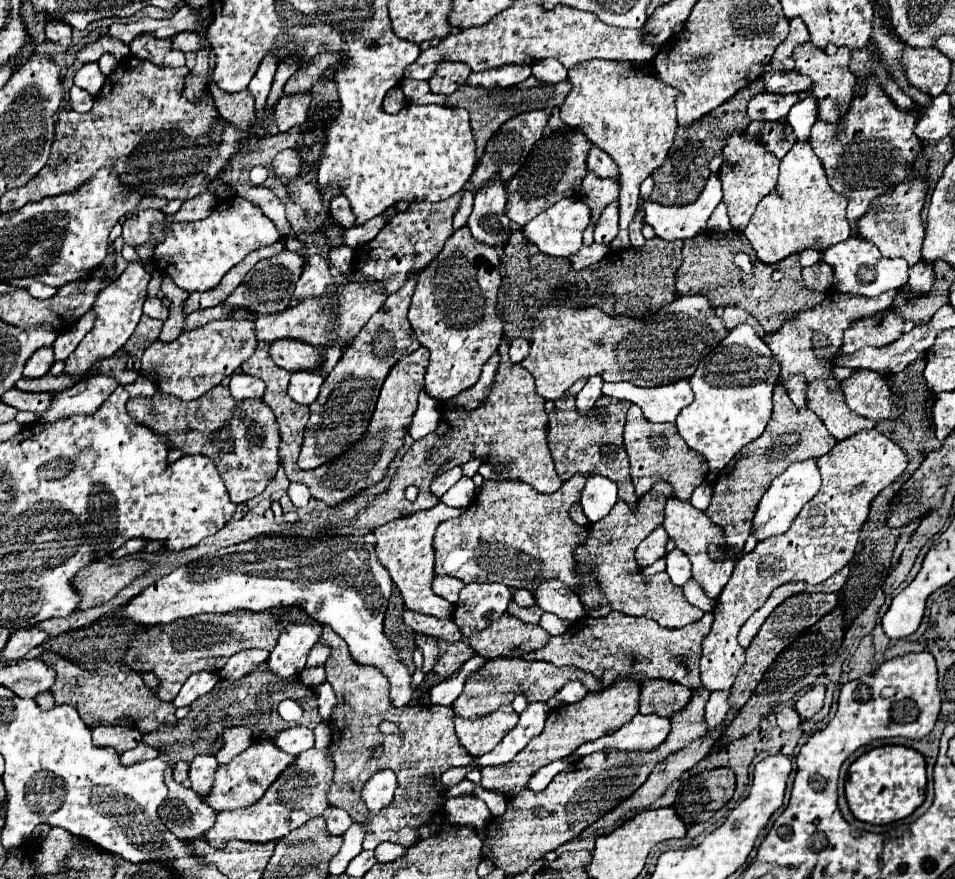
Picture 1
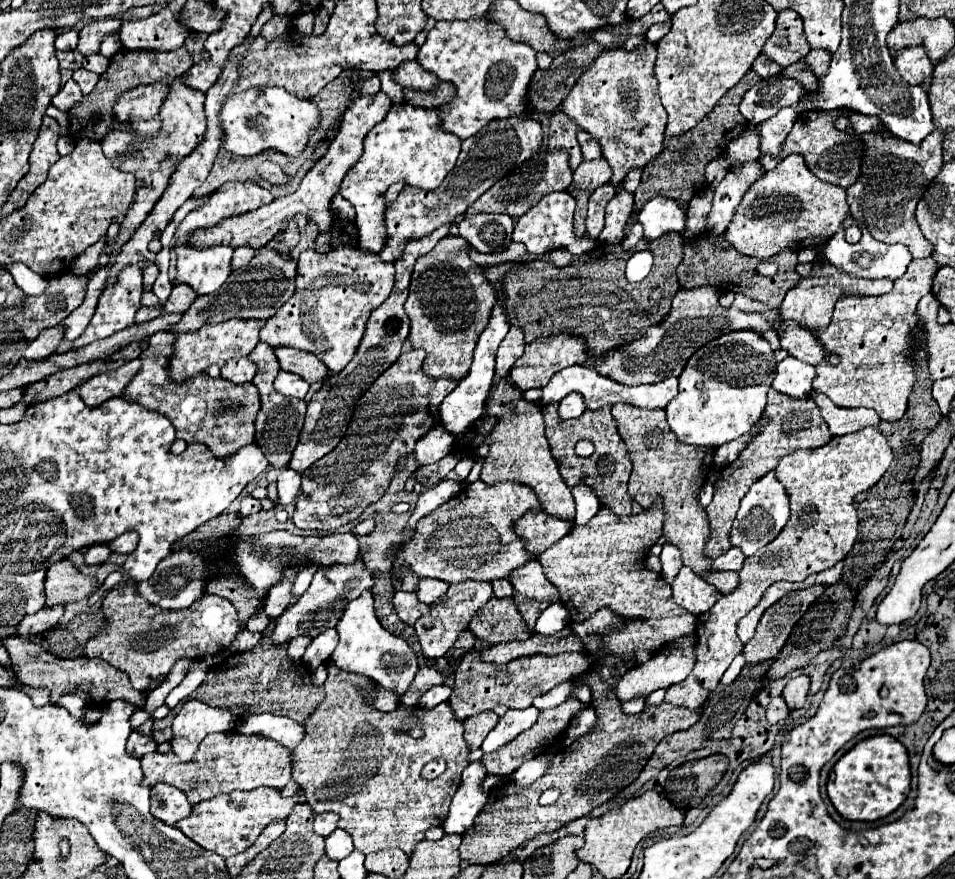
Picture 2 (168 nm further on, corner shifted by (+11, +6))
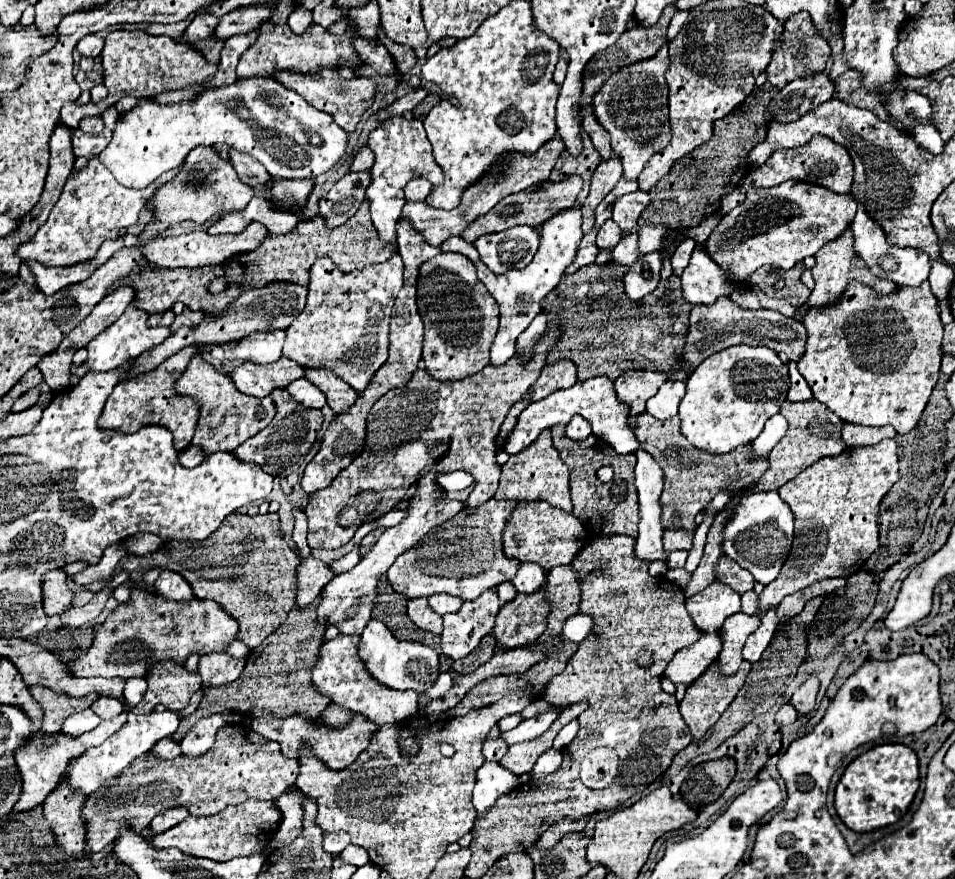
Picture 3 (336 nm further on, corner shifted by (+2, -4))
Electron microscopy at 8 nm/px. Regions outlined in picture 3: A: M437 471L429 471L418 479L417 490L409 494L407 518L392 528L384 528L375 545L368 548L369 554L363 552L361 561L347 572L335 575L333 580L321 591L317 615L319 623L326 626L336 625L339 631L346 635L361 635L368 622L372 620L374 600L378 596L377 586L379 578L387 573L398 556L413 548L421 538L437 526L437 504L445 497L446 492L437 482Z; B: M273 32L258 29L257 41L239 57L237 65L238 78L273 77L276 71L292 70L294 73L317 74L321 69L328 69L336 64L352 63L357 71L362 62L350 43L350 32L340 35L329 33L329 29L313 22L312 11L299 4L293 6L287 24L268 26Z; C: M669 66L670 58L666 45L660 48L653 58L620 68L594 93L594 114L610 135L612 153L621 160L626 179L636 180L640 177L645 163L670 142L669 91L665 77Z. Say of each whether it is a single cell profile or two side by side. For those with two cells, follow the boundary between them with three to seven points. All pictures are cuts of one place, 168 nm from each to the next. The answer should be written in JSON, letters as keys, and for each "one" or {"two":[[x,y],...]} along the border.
{"A":"one","B":{"two":[[313,22],[303,33],[299,34],[292,31],[287,23]]},"C":"one"}

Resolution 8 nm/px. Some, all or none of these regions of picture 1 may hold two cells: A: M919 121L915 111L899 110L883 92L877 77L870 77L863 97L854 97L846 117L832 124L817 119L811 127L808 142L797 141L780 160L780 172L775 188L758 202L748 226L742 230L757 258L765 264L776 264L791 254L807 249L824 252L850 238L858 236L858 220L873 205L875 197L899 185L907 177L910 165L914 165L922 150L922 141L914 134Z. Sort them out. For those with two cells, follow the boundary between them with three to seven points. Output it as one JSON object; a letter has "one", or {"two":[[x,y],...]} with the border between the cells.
{"A":{"two":[[808,140],[812,151],[822,164],[826,180],[847,200],[845,212],[852,234]]}}

